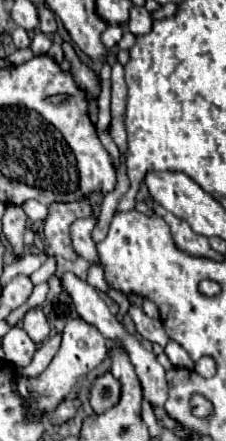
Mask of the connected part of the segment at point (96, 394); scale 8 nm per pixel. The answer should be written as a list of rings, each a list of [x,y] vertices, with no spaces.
[[[111,373],[99,377],[91,387],[93,411],[103,413],[105,409],[113,407],[119,401],[119,391],[121,391],[121,385],[119,385],[119,381],[115,381],[115,377]]]

